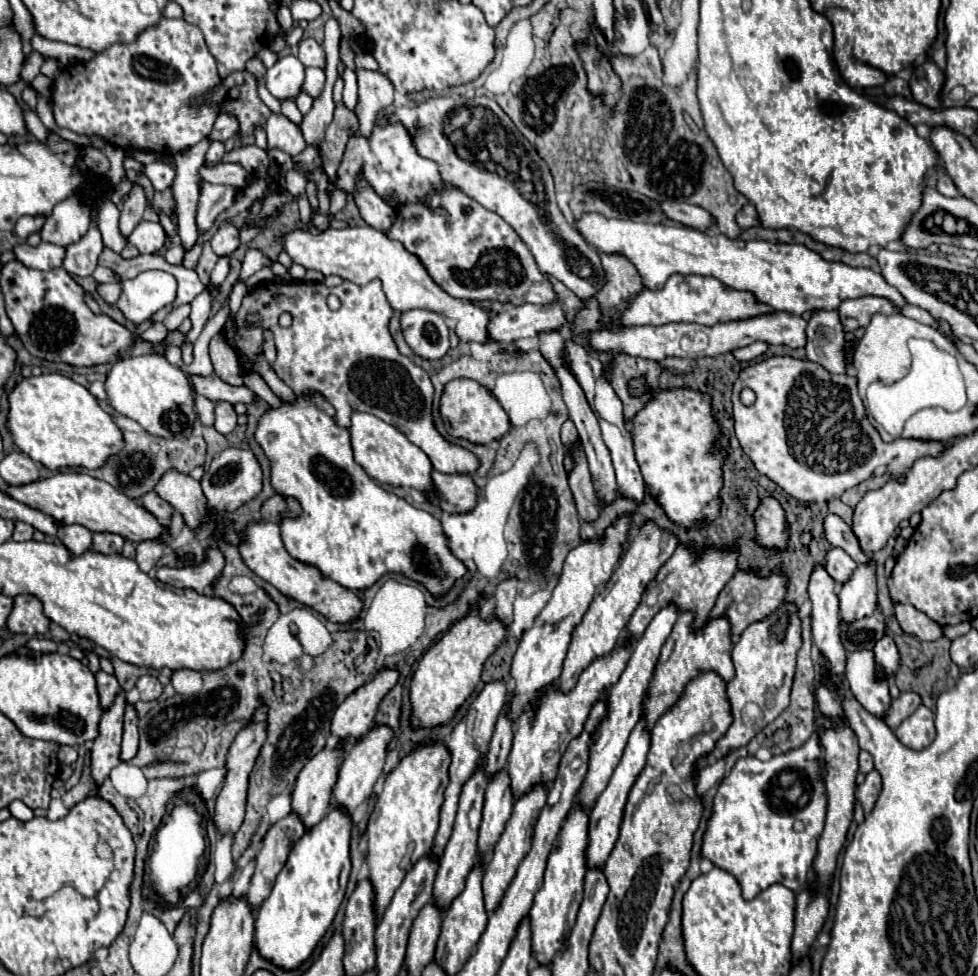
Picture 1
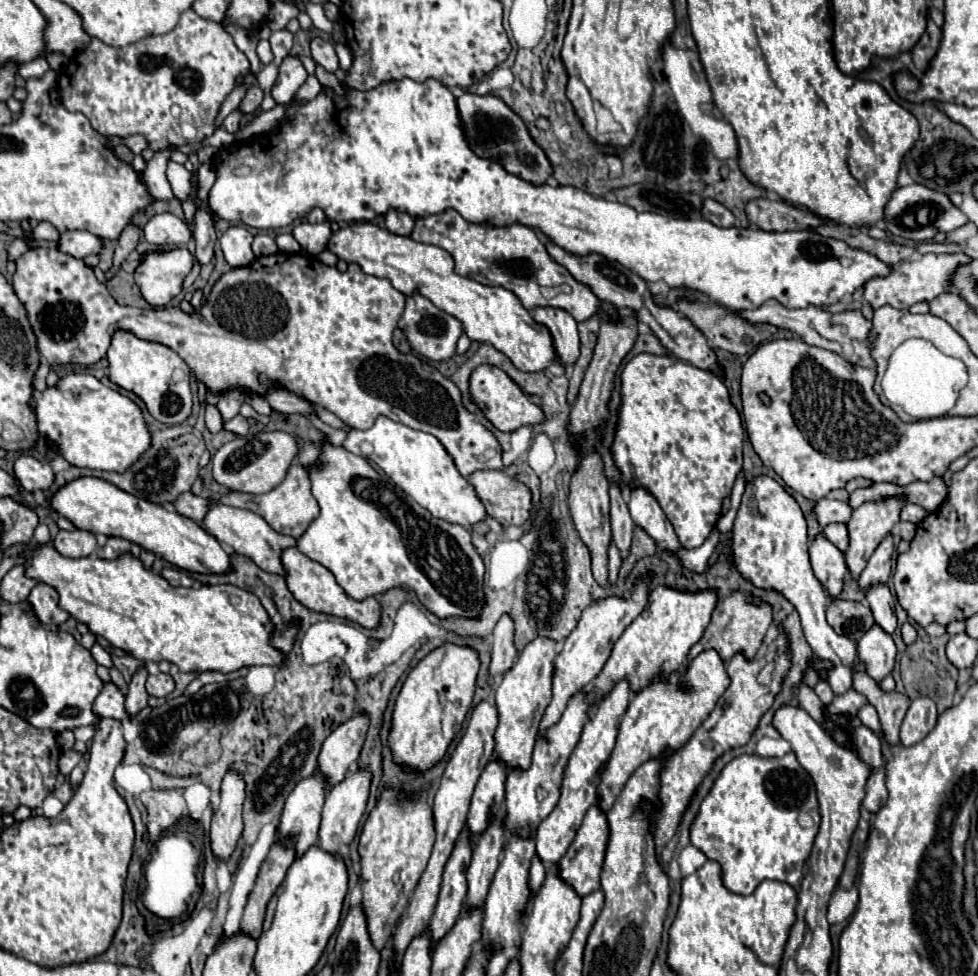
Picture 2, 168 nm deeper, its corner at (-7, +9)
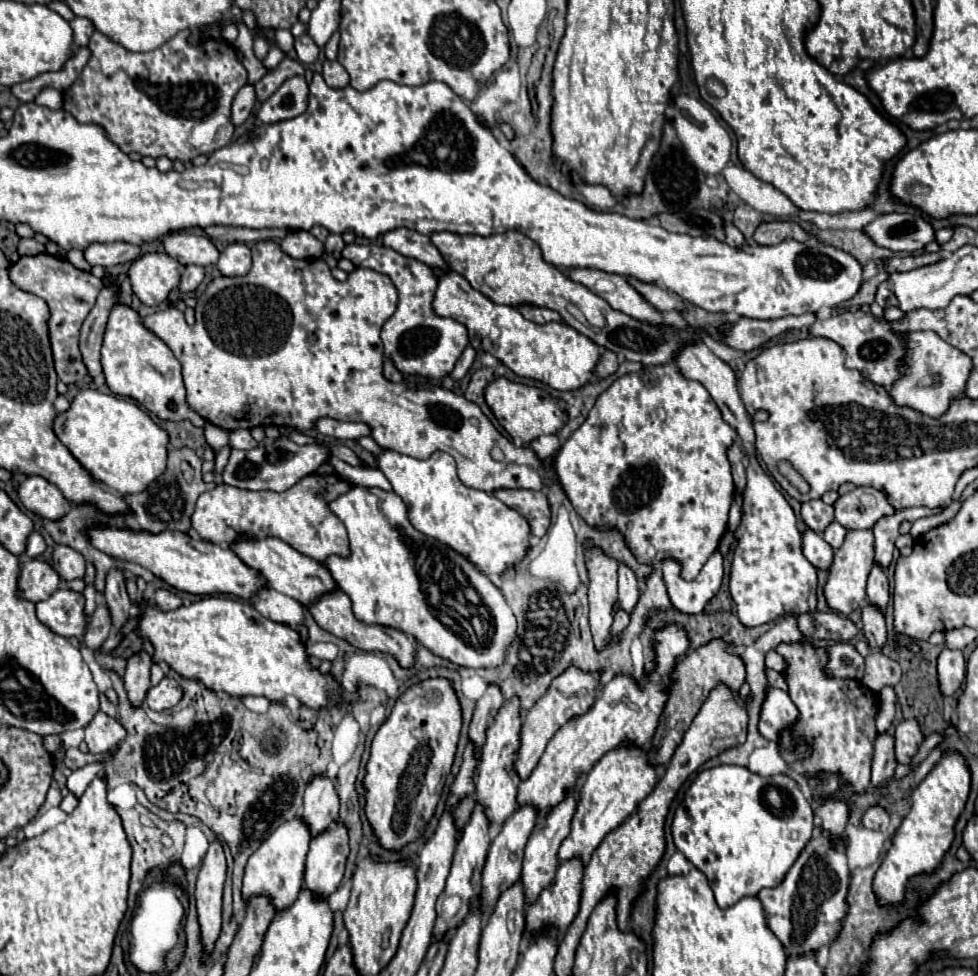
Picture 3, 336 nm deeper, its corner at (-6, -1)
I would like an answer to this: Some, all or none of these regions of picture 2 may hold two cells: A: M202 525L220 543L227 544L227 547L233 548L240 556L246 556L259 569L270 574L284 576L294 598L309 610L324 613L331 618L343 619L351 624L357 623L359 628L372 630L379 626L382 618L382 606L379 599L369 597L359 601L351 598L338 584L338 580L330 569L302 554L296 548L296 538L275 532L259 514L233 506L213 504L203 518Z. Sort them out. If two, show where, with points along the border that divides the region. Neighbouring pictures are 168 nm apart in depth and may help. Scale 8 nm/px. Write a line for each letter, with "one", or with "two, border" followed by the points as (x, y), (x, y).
A: two, border (295, 547), (289, 547), (280, 556), (285, 577)

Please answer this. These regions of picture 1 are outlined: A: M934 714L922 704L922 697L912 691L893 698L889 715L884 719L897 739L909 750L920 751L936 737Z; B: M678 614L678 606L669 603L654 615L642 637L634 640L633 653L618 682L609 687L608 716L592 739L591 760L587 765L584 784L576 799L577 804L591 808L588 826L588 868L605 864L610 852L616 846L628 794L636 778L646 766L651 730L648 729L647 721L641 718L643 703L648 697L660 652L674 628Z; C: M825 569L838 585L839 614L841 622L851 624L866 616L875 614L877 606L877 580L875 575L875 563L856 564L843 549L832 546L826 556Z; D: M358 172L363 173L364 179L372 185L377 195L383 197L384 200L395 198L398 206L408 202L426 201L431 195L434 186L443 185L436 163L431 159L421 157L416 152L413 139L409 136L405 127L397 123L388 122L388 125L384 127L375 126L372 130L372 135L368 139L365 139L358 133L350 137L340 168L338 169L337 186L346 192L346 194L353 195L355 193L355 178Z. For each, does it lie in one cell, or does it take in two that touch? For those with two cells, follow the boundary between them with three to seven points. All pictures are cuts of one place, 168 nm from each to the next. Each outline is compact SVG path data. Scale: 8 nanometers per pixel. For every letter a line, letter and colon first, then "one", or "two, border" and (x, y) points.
A: two, border (921, 704), (907, 716), (893, 730)
B: two, border (641, 718), (631, 730), (619, 761), (611, 772), (607, 784), (595, 798), (591, 808)
C: two, border (858, 564), (849, 579), (838, 587)
D: one

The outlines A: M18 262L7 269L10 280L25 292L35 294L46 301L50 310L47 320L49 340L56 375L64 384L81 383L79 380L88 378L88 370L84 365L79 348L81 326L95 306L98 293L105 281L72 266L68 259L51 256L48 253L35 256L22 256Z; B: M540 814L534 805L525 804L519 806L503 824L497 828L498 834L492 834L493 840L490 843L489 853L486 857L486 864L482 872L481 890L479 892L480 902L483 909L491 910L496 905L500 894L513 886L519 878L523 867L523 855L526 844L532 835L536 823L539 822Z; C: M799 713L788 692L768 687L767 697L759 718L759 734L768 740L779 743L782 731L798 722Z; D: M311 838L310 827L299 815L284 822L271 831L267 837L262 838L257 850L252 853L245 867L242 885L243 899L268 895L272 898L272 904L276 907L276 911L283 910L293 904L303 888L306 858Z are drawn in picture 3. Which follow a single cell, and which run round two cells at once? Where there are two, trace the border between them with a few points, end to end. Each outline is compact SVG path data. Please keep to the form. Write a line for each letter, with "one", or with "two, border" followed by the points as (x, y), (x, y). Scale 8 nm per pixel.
A: one
B: one
C: one
D: one

